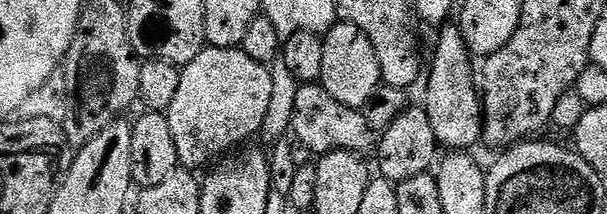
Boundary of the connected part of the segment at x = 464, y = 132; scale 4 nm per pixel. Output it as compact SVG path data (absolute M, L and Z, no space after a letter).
M457 24L441 26L442 34L434 45L434 58L430 61L430 78L426 81L426 102L424 108L428 123L432 125L435 142L447 145L450 151L466 151L480 141L484 114L480 100L480 89L476 77L470 74L472 54L462 37Z

